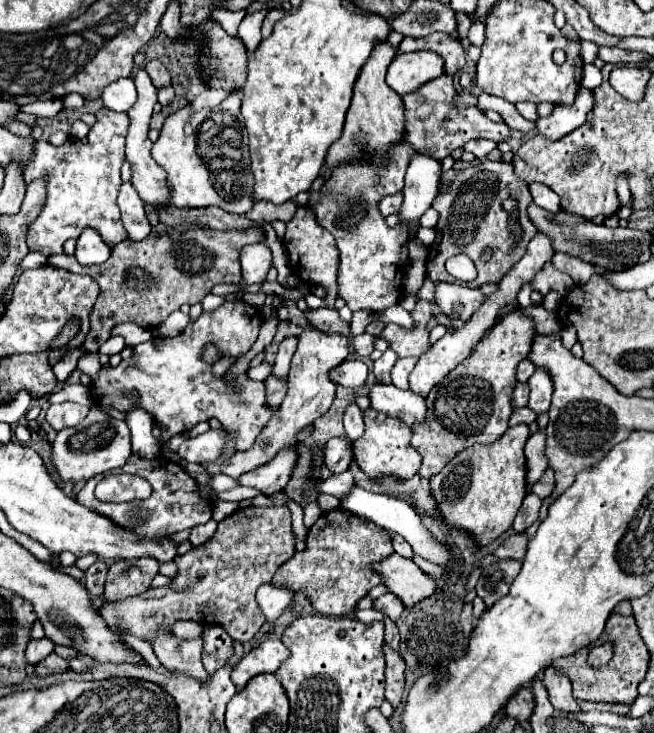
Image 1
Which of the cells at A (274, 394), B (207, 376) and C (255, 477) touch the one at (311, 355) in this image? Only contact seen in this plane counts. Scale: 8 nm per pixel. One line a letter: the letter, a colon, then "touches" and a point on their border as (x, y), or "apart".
A: touches (285, 394)
B: touches (260, 432)
C: touches (268, 461)

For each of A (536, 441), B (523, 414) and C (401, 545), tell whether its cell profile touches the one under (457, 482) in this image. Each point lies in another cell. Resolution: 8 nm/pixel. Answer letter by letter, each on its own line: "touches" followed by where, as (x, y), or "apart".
A: touches (526, 464)
B: touches (518, 423)
C: apart

